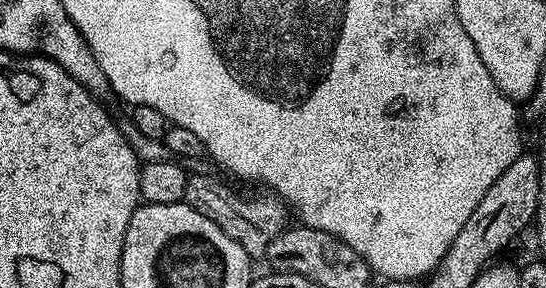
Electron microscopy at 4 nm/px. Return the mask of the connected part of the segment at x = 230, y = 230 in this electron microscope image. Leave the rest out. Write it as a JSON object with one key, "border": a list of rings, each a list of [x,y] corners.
{"border":[[[189,174],[187,180],[187,192],[185,201],[191,208],[195,208],[207,220],[219,224],[231,240],[235,240],[246,250],[250,259],[257,260],[257,257],[264,255],[269,245],[276,237],[286,229],[285,210],[286,203],[282,202],[278,195],[272,192],[265,194],[240,194],[233,186],[228,186],[225,182],[220,182],[217,178],[212,178],[209,174]]]}

